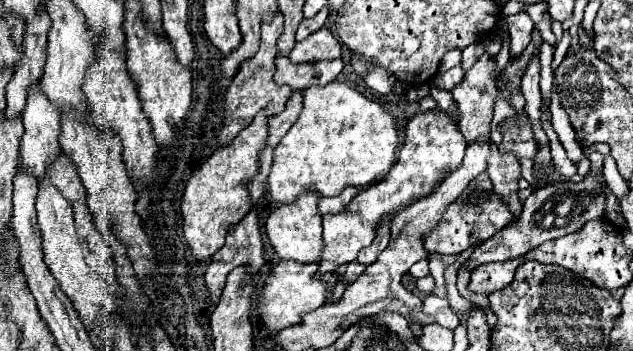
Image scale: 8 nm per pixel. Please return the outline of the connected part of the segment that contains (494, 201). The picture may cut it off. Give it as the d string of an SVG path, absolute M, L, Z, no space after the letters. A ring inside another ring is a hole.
M480 174L476 176L468 190L464 190L462 196L458 196L444 212L444 216L438 220L438 224L432 228L432 232L424 234L422 236L422 242L424 242L424 248L428 252L438 252L438 254L460 254L464 252L466 248L470 246L478 246L482 242L486 242L492 234L500 232L504 226L508 226L510 222L514 220L508 204L496 194L492 192L492 182L488 178L488 174ZM476 190L486 190L484 196L480 196L478 204L468 204L464 200L468 200L468 192L476 192Z

